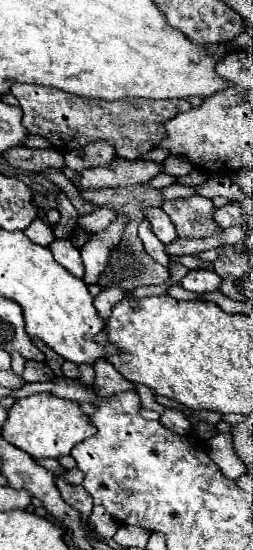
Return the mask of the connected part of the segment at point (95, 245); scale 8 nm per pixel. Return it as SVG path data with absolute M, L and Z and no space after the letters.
M120 216L116 222L112 222L104 232L94 234L88 244L80 250L82 252L82 262L86 266L86 274L84 274L84 282L86 284L96 284L100 272L106 268L108 264L108 256L110 256L110 246L120 242L120 234L122 228L126 226L128 218Z

